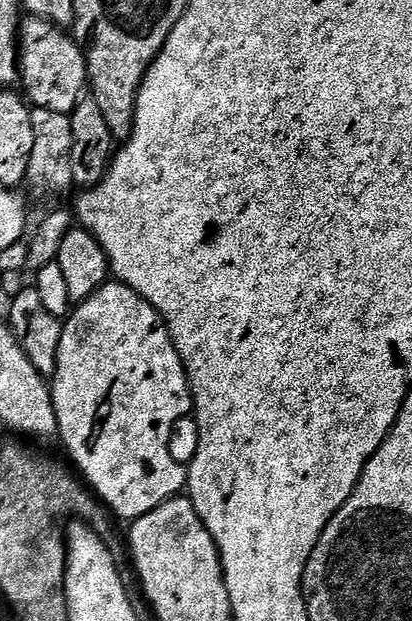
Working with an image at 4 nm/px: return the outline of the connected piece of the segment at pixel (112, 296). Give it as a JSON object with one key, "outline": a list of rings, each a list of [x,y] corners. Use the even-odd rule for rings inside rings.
{"outline":[[[119,280],[105,282],[85,302],[79,303],[72,313],[68,315],[63,323],[63,328],[62,344],[58,348],[58,368],[56,369],[56,377],[51,383],[58,438],[64,441],[64,446],[68,449],[69,456],[76,461],[77,467],[75,466],[75,469],[82,475],[83,481],[91,487],[95,497],[99,498],[101,503],[117,519],[119,519],[118,517],[128,518],[127,520],[141,518],[146,512],[158,508],[158,504],[177,497],[185,489],[188,481],[188,471],[185,463],[183,461],[180,463],[172,455],[171,448],[168,447],[172,442],[172,429],[175,428],[176,421],[179,418],[186,417],[187,414],[189,417],[194,410],[192,387],[188,385],[188,373],[184,371],[182,360],[174,348],[172,337],[166,328],[166,324],[160,319],[159,312],[142,295],[134,292],[126,283]]]}

